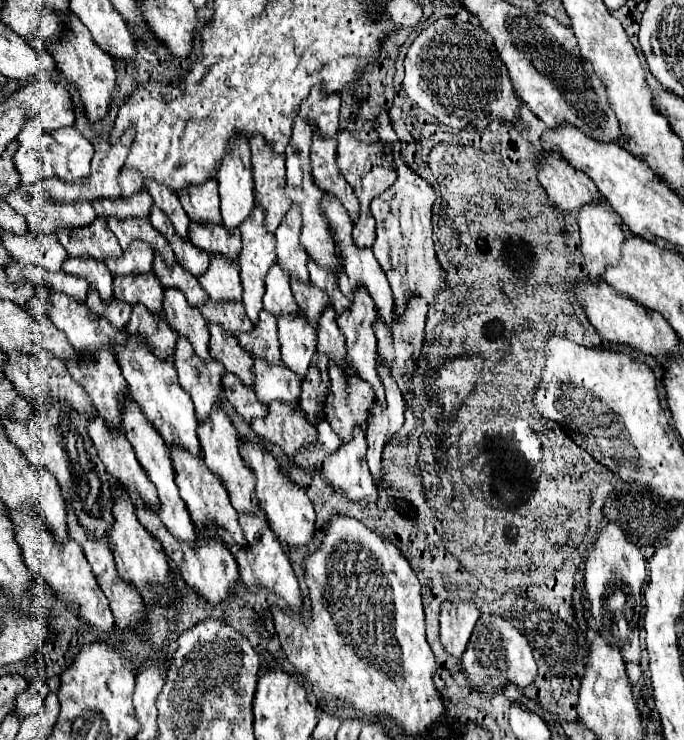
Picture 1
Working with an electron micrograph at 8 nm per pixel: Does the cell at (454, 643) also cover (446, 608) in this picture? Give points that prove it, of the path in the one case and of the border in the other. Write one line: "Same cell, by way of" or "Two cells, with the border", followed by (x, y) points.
Same cell, by way of (447, 630)

